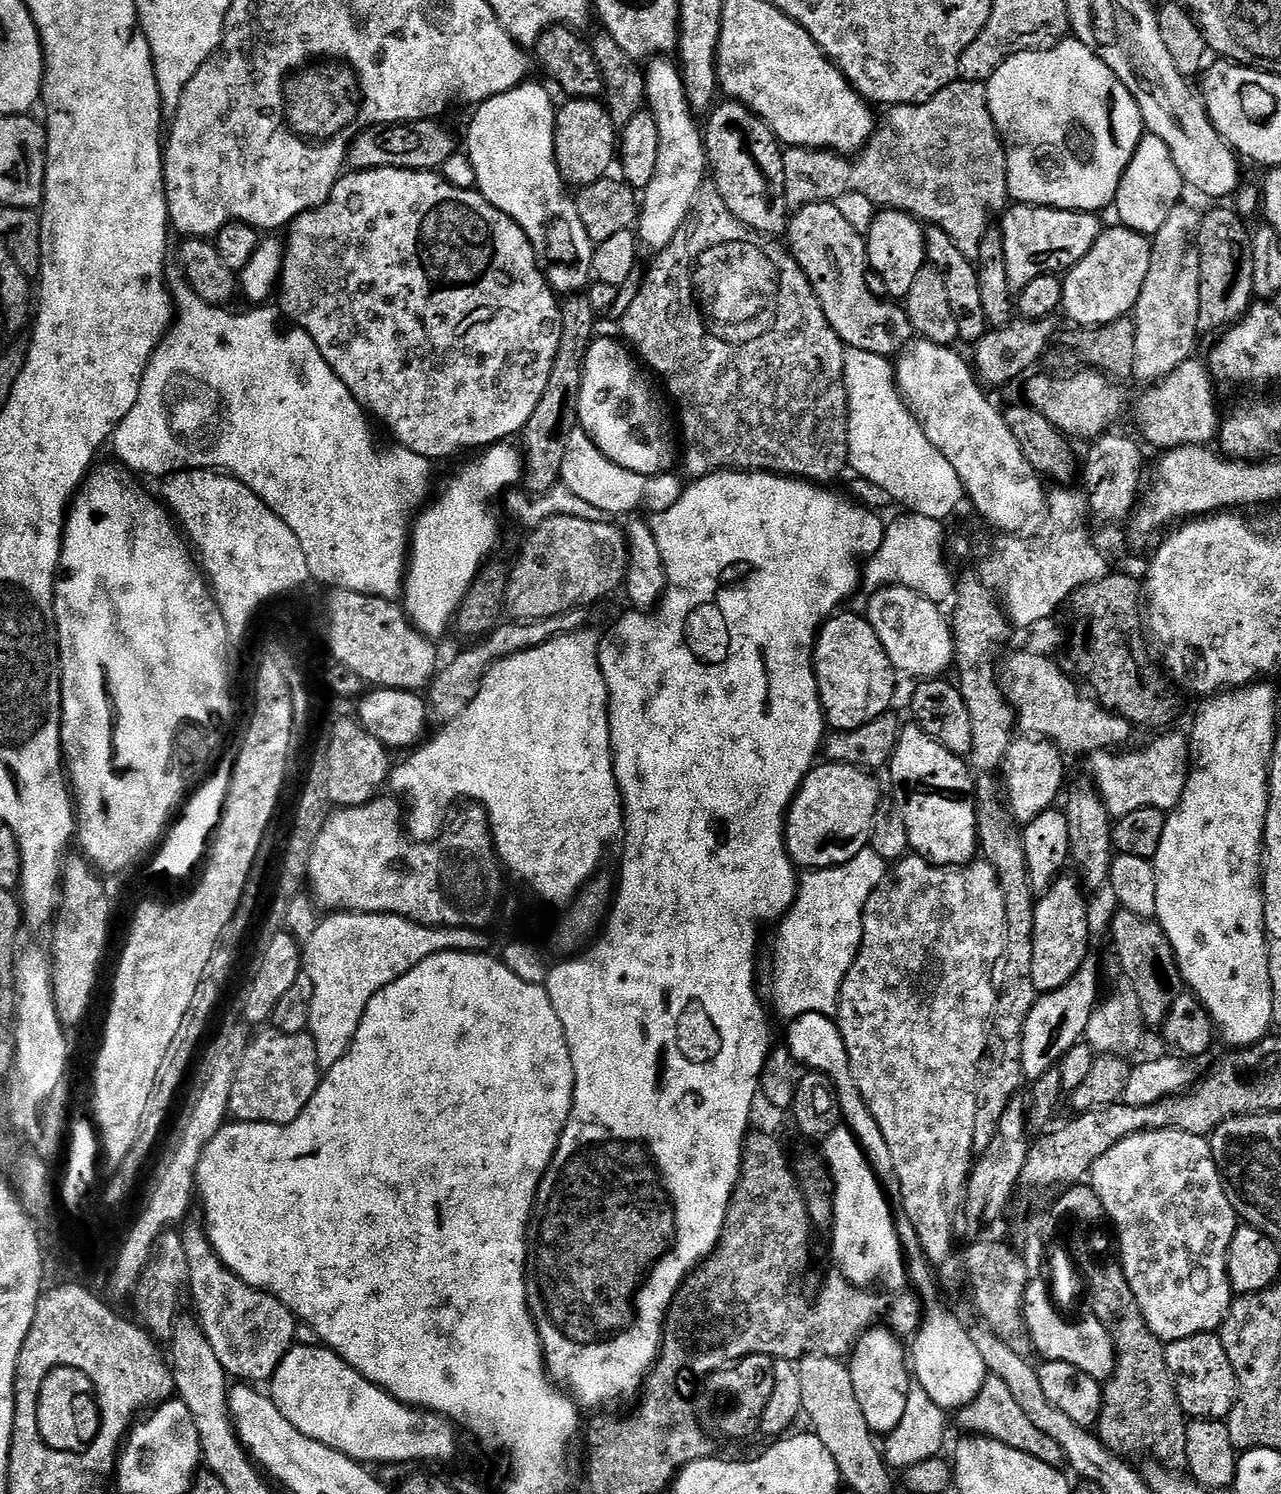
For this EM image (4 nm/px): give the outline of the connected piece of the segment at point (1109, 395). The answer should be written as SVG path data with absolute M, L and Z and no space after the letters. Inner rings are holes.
M1076 370L1071 374L1047 374L1027 377L1023 399L1069 438L1081 436L1091 442L1113 427L1124 408L1124 392L1119 383L1113 382L1105 373L1095 370ZM1112 383L1112 384L1111 384Z

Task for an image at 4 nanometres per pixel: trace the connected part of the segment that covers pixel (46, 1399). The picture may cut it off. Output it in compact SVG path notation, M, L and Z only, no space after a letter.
M50 1368L46 1370L38 1394L36 1394L36 1430L38 1430L38 1440L44 1448L62 1448L62 1450L80 1450L84 1446L90 1446L92 1438L98 1436L104 1430L104 1422L100 1418L104 1416L100 1394L98 1394L98 1384L94 1378L84 1370L84 1368Z

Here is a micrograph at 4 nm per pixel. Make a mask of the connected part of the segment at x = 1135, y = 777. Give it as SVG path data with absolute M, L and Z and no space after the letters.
M1168 730L1165 736L1149 742L1145 748L1136 748L1133 752L1123 754L1107 752L1093 752L1092 776L1094 787L1104 800L1109 817L1119 818L1126 814L1134 814L1134 810L1143 808L1157 808L1165 814L1178 806L1188 781L1190 767L1190 744L1178 733Z

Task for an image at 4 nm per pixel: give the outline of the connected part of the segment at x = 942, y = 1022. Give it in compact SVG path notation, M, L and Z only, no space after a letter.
M909 854L903 860L891 865L884 881L874 890L874 894L870 894L866 902L860 953L854 958L842 982L840 1001L836 1007L834 1019L842 1030L842 1042L846 1042L846 1054L850 1054L850 1070L894 1158L896 1178L900 1182L899 1197L904 1198L903 1213L913 1223L923 1255L932 1266L944 1264L952 1256L952 1247L956 1244L955 1220L961 1215L968 1191L968 1178L972 1175L974 1114L978 1110L980 1066L984 1062L984 1051L988 1049L988 1034L992 1030L996 1005L995 975L1000 961L1004 959L1005 946L1006 898L1002 898L1002 886L998 882L994 866L990 866L983 858L977 858L972 863L962 864L958 868L943 868L931 864L921 856Z

